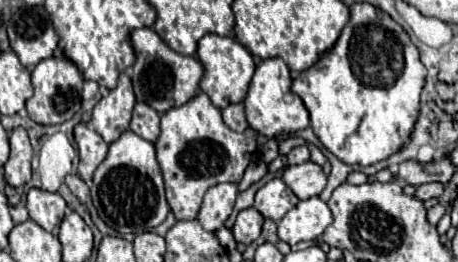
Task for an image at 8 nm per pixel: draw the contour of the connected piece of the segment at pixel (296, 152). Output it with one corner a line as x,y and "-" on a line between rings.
305,145
303,147
295,147
287,157
289,157
289,165
305,163
305,161
309,161
309,149

